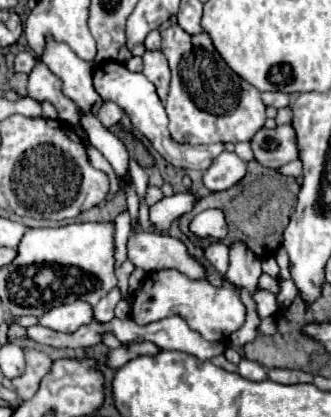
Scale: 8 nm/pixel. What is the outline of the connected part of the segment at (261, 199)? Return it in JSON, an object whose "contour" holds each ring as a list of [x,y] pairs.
{"contour":[[[250,160],[246,176],[238,184],[234,184],[232,188],[228,188],[224,192],[212,192],[206,198],[200,198],[196,202],[196,206],[180,218],[180,230],[184,234],[190,234],[188,226],[190,226],[190,220],[196,214],[200,214],[206,208],[220,208],[220,210],[224,210],[226,222],[230,226],[230,232],[222,242],[228,246],[234,240],[242,238],[248,244],[248,248],[258,258],[264,260],[264,258],[272,256],[280,248],[282,234],[284,234],[288,218],[290,218],[290,214],[292,214],[292,210],[296,206],[298,192],[300,192],[300,184],[296,182],[296,178],[282,176],[278,170],[262,168],[256,160]]]}

